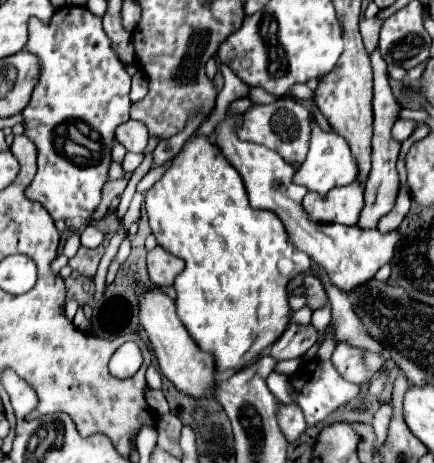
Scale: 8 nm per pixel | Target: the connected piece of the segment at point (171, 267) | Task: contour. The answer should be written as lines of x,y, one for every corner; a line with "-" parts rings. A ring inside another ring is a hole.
157,246
151,252
147,252
147,266
149,266
151,282
157,288
167,288
173,286
177,274
183,268
183,260

